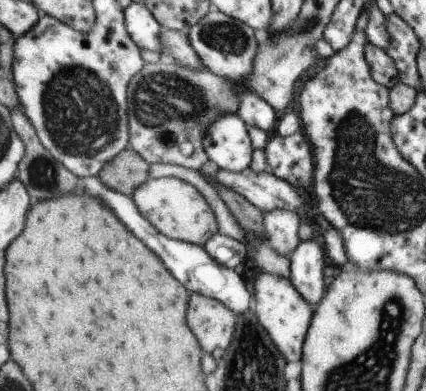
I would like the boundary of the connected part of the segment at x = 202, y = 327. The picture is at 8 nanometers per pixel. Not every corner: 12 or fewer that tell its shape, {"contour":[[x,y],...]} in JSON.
{"contour":[[190,295],[188,327],[206,353],[222,359],[238,314]]}

